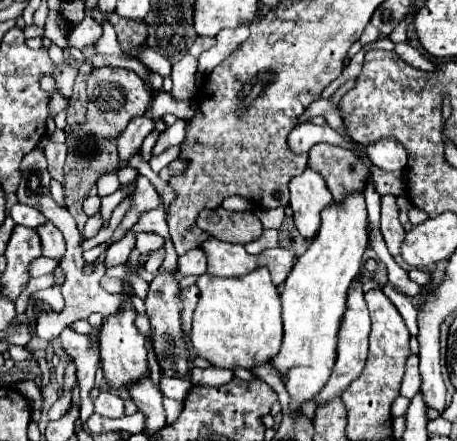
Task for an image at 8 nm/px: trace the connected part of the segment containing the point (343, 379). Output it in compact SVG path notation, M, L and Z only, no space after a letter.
M354 281L352 283L352 293L348 293L348 309L344 313L344 321L342 321L342 327L340 327L340 333L338 333L336 363L334 363L334 369L332 369L332 375L330 375L328 383L314 397L316 405L326 405L328 401L340 397L348 389L348 385L352 381L356 381L356 377L360 377L360 373L364 371L366 353L368 353L368 333L370 333L370 317L368 317L368 307L366 307L364 293L362 293L362 283Z

